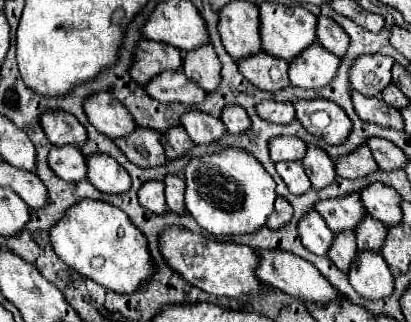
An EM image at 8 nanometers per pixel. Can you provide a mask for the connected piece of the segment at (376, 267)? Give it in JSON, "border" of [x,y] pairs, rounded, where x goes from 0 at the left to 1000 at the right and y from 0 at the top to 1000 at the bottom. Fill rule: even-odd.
{"border":[[[871,783],[847,839],[847,870],[891,932],[929,932],[959,901],[959,857],[925,783]]]}

